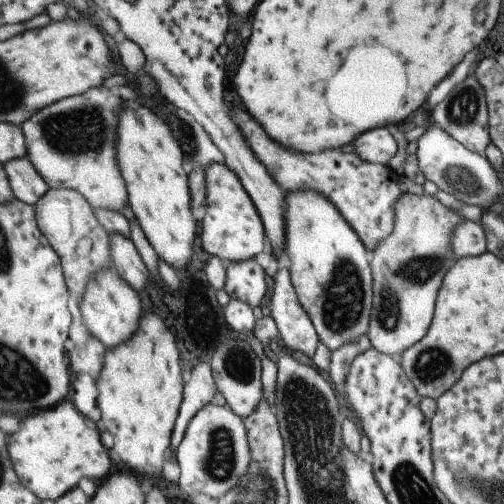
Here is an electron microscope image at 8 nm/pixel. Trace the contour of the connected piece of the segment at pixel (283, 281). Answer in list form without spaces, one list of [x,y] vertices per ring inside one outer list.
[[[279,269],[274,277],[270,312],[277,323],[282,342],[291,350],[312,356],[318,345],[313,323],[299,304],[299,295],[288,269]]]

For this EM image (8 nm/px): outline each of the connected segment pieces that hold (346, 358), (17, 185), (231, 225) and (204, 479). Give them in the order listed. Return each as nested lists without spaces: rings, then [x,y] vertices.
[[[359,335],[358,339],[346,342],[330,354],[327,372],[329,372],[334,387],[339,391],[340,395],[344,396],[342,386],[349,363],[352,362],[354,356],[366,351],[369,347],[370,342],[366,335]]]
[[[27,155],[6,162],[5,167],[14,196],[27,204],[36,206],[36,202],[50,189]]]
[[[223,164],[207,166],[207,208],[200,233],[206,254],[232,262],[244,261],[263,252],[266,226],[261,217],[233,170]]]
[[[209,403],[190,420],[174,457],[180,468],[179,486],[183,496],[206,494],[218,499],[233,486],[240,484],[239,480],[245,472],[249,472],[252,463],[252,452],[243,419],[231,407]]]

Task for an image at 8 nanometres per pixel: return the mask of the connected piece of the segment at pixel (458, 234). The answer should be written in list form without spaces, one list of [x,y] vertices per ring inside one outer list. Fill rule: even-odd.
[[[463,221],[454,228],[454,235],[450,240],[455,259],[474,257],[486,250],[486,240],[482,228],[472,221]]]

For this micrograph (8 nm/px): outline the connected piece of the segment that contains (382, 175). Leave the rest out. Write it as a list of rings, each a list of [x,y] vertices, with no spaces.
[[[235,106],[235,116],[241,118],[241,132],[251,150],[259,156],[263,166],[271,170],[271,176],[285,188],[285,192],[299,188],[315,189],[325,195],[351,224],[369,254],[379,240],[392,231],[392,204],[401,194],[398,188],[400,176],[387,165],[366,163],[359,160],[355,153],[343,154],[337,149],[316,153],[291,152],[291,148],[269,138],[265,128],[245,108]]]

